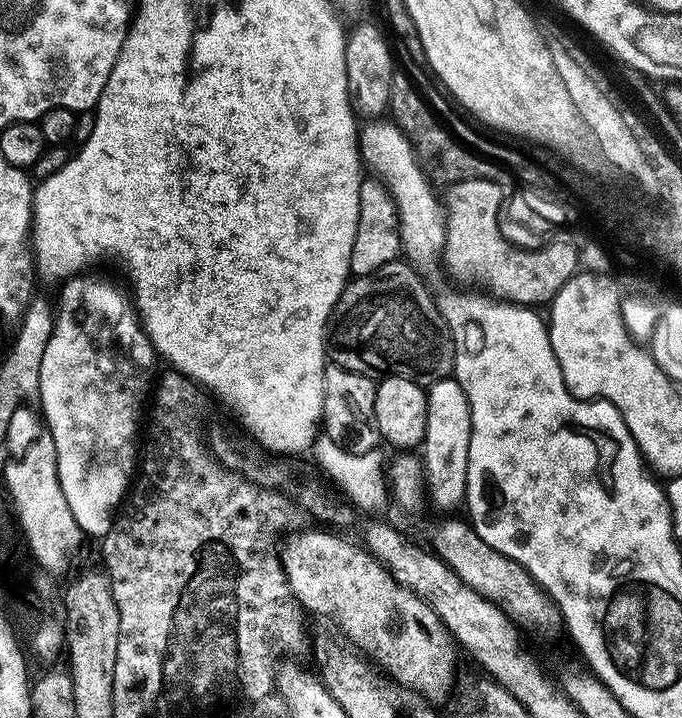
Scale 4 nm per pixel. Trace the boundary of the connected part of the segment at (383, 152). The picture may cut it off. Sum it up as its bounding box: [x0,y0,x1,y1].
[358,122,446,252]

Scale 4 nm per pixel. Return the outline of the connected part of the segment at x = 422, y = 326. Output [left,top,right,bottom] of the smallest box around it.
[326,258,456,386]

